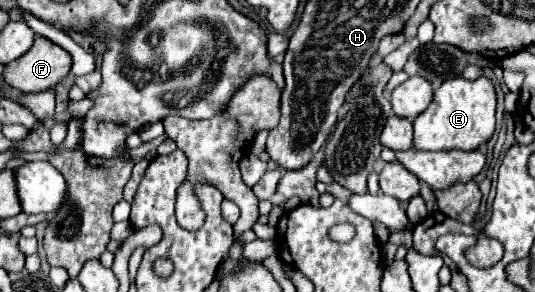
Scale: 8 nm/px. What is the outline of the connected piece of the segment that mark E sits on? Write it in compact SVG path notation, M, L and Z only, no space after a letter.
M463 76L447 80L435 90L429 108L413 122L413 146L417 150L477 150L489 142L495 132L495 88L481 76L471 82Z

